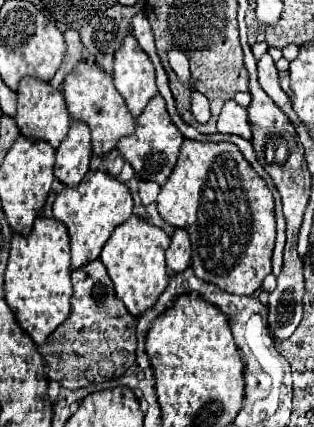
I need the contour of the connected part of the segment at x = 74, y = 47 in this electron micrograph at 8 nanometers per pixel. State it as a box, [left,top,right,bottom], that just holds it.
[51,30,83,88]

